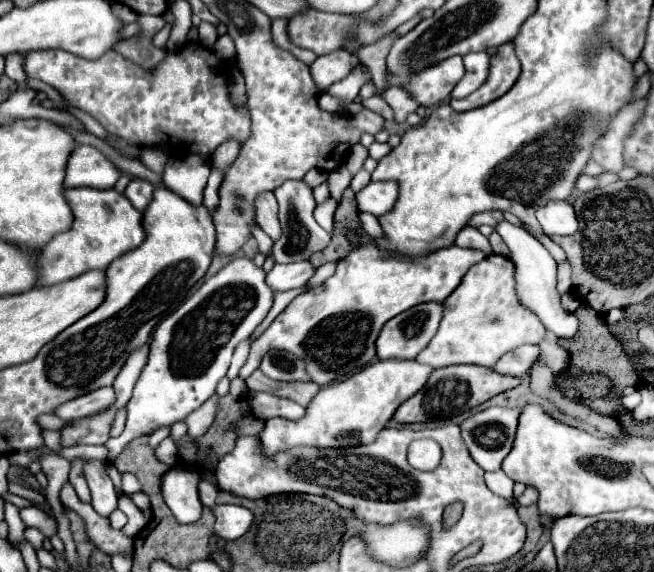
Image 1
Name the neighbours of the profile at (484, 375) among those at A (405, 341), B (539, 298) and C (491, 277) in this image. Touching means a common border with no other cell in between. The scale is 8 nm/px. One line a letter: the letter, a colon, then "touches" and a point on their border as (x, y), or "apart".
A: apart
B: apart
C: touches (463, 364)

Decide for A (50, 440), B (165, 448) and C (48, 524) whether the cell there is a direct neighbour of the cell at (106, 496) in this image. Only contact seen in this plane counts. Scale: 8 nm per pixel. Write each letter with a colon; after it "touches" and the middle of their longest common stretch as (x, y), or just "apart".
A: apart
B: apart
C: apart

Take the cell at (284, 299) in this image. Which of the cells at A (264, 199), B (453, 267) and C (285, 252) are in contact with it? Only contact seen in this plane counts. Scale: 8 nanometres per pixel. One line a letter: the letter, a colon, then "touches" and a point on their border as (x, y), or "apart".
A: apart
B: touches (281, 312)
C: apart

